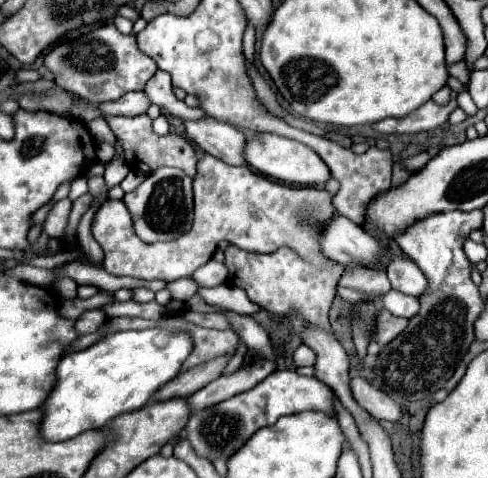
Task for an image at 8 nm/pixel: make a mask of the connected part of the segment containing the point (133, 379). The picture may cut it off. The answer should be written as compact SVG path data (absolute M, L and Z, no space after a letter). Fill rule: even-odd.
M147 328L107 334L85 350L65 354L57 366L57 384L43 404L43 438L49 442L71 440L91 428L103 428L123 412L143 408L161 386L179 374L191 350L191 334Z

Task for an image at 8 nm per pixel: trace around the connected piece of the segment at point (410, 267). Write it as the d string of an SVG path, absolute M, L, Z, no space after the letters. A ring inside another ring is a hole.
M393 256L387 268L387 276L391 280L391 286L403 294L411 294L415 298L427 294L429 282L425 274L419 270L419 266L415 266L415 262L409 258Z

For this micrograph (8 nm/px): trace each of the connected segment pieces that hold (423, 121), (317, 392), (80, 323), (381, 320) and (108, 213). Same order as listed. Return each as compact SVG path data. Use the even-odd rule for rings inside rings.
M452 90L451 102L447 106L437 106L433 100L417 108L415 112L403 116L403 118L385 118L381 122L373 124L373 130L383 134L415 134L415 132L425 132L433 130L437 126L443 126L449 118L449 114L457 108L455 96L457 92Z
M275 370L255 388L237 394L229 400L223 400L211 406L211 410L201 410L199 414L193 414L185 426L187 440L195 454L201 458L207 458L211 462L217 458L229 460L231 454L235 454L235 450L239 450L239 446L243 446L243 442L251 438L251 434L255 434L259 428L273 426L281 416L299 414L305 410L321 410L335 414L333 396L335 394L317 378L299 376L293 370Z
M95 308L95 310L85 310L77 322L75 322L75 328L77 332L81 334L91 334L91 332L97 332L99 326L107 320L107 314L101 310L101 308Z
M387 310L379 312L377 318L377 332L375 332L375 342L379 342L381 346L387 346L391 340L395 340L405 328L407 328L407 318L397 318L393 314L389 314Z
M203 154L197 162L197 176L193 180L193 190L195 190L195 222L193 228L179 236L179 240L171 240L171 242L155 242L155 244L145 244L137 238L135 230L133 230L133 222L131 216L125 208L125 204L121 200L107 200L95 220L93 220L93 238L99 242L99 246L105 252L105 260L103 260L103 268L113 274L113 276L131 276L131 278L139 278L139 280L165 280L165 282L173 282L185 276L191 276L199 266L207 264L213 256L213 252L217 250L217 244L221 240L227 240L229 244L235 244L243 250L251 250L251 252L275 252L283 246L295 250L301 258L305 258L307 262L311 262L313 266L327 266L331 260L321 252L319 246L319 234L323 232L323 226L327 226L327 222L337 214L333 208L333 194L325 188L291 188L273 180L267 180L265 176L259 176L257 172L249 170L247 166L239 168L239 166L229 166L225 162L221 162L215 156Z

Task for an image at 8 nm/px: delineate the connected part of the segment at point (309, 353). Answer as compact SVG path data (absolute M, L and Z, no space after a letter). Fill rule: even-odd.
M301 344L295 350L295 354L293 354L295 366L313 366L315 364L315 358L317 358L317 354L309 346L305 346L305 344Z

